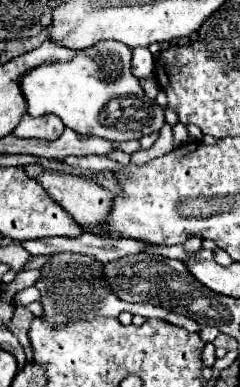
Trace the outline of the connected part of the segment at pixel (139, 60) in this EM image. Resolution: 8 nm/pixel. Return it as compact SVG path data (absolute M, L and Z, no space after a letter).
M136 47L132 55L132 75L138 79L154 79L154 55L148 47Z

